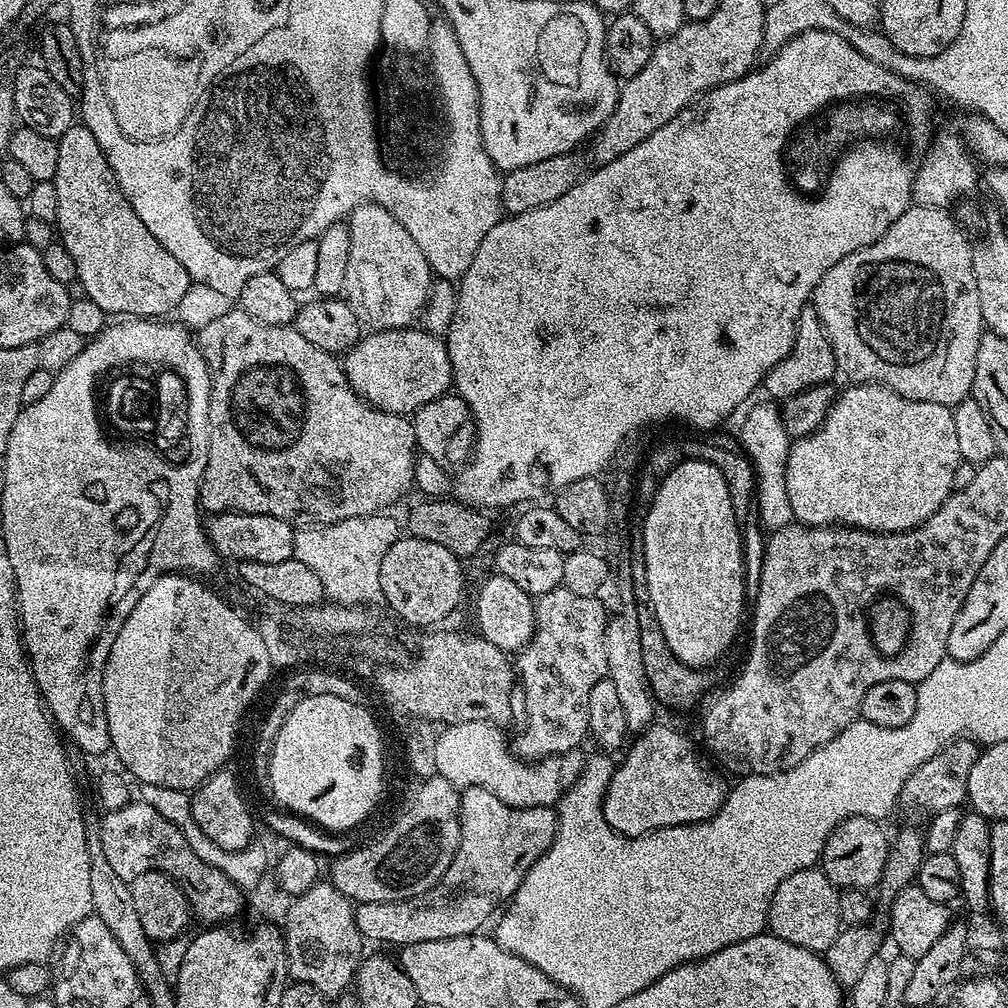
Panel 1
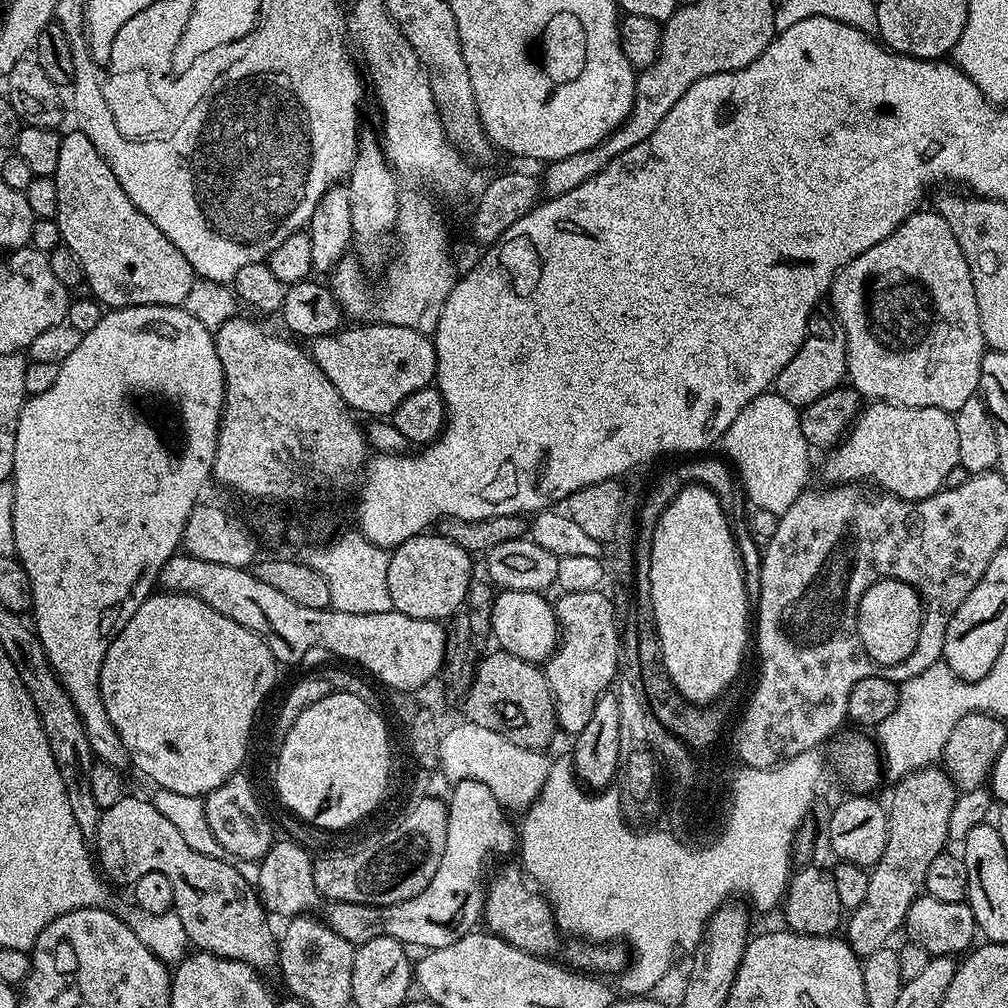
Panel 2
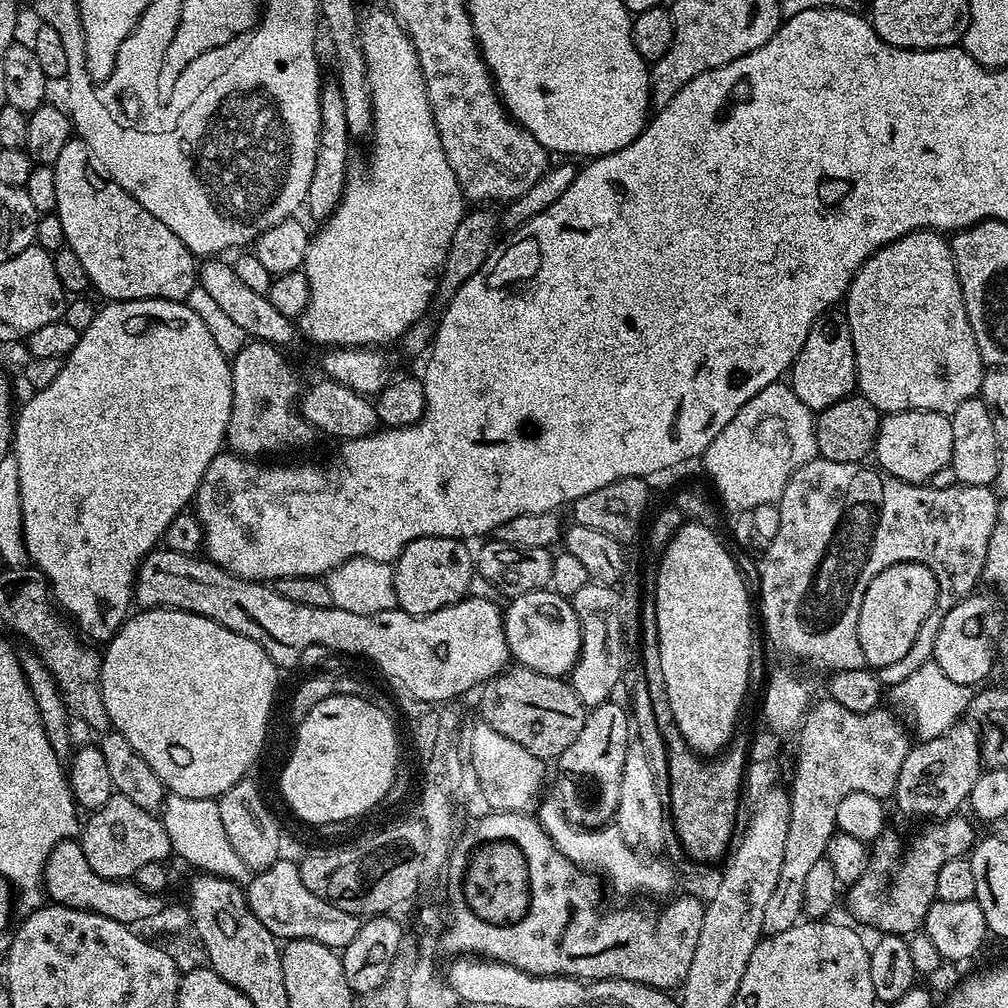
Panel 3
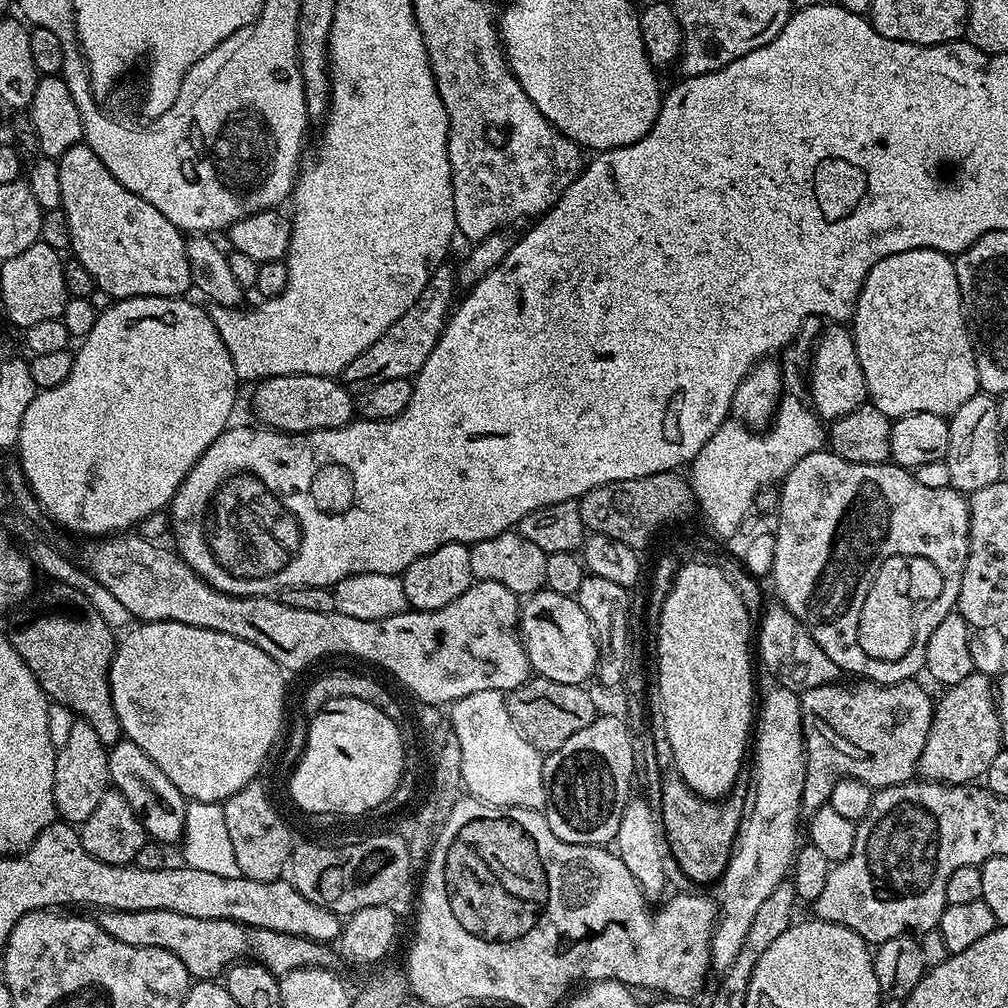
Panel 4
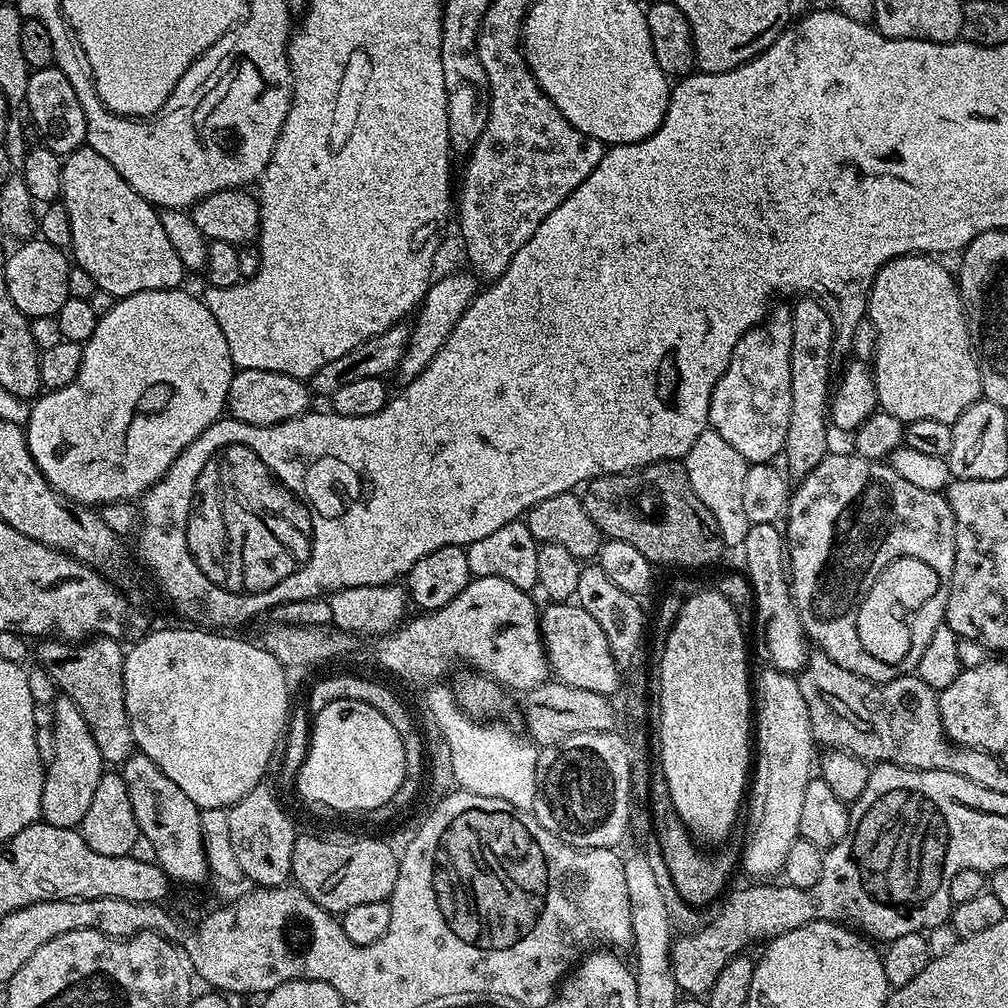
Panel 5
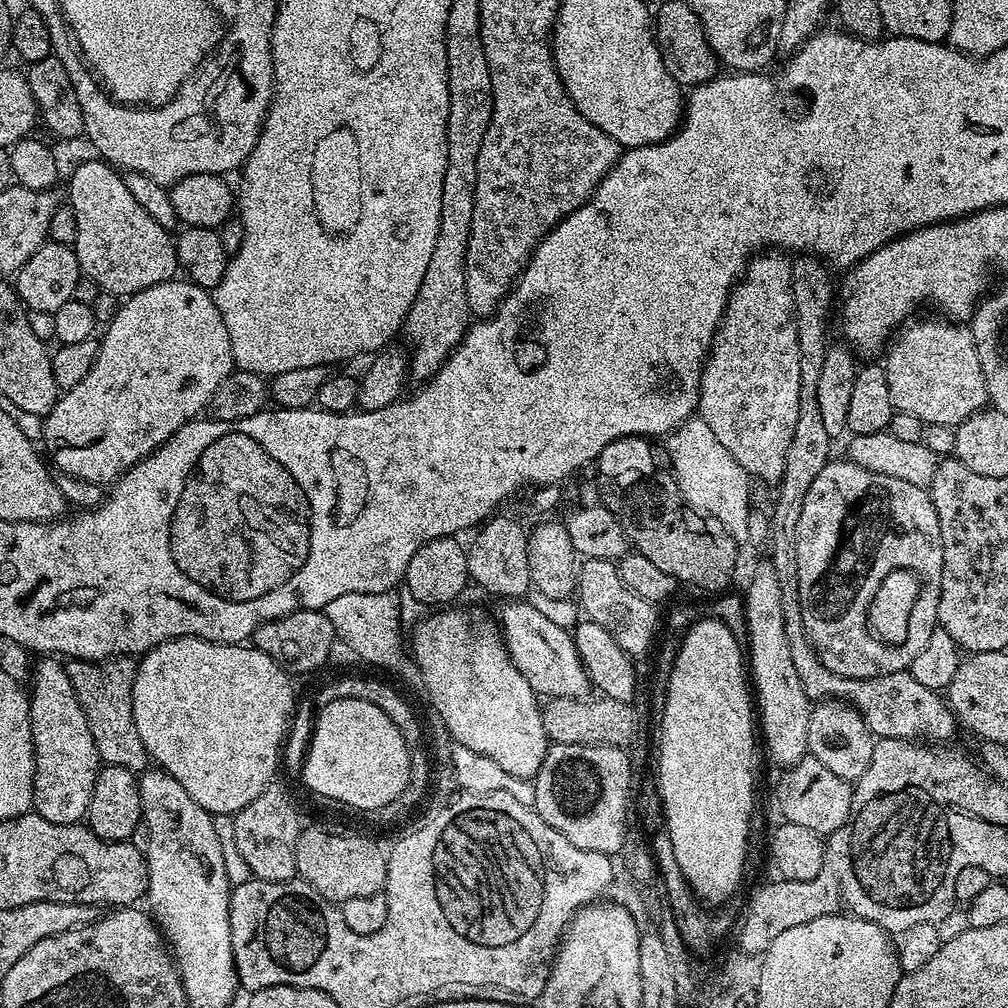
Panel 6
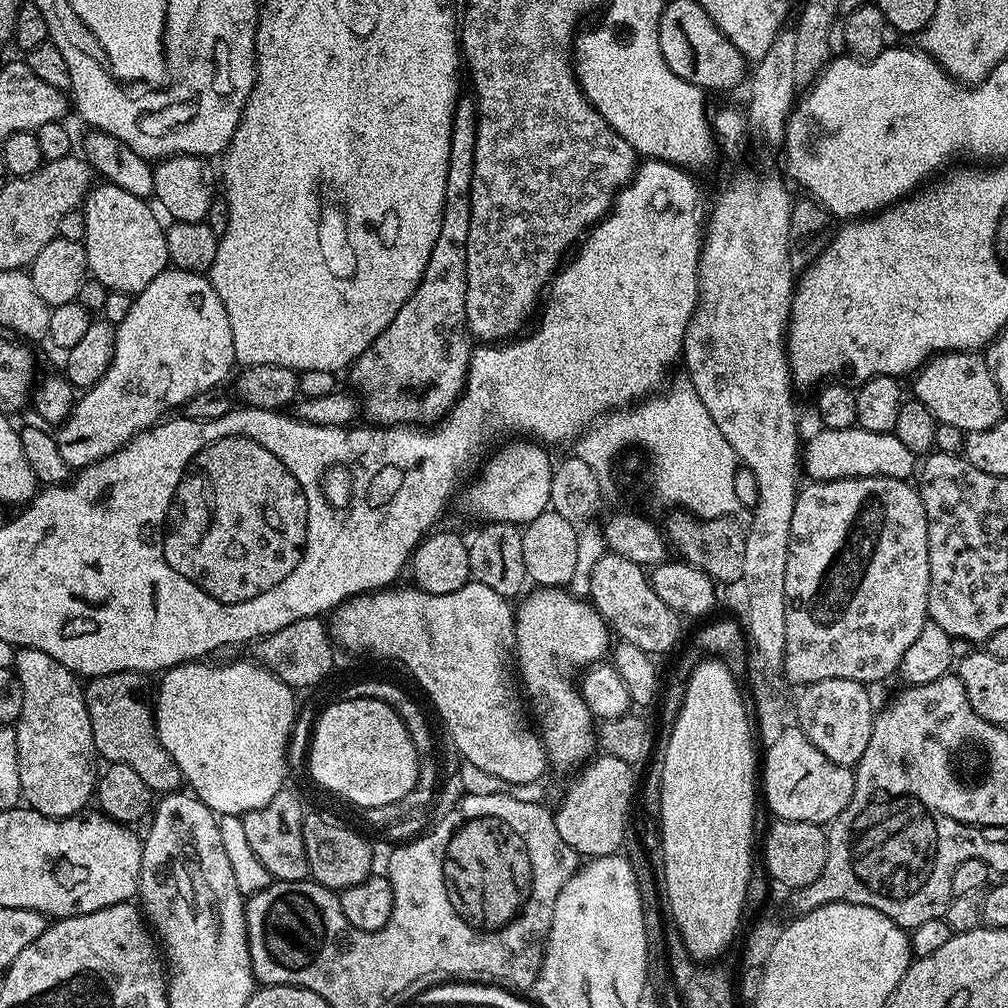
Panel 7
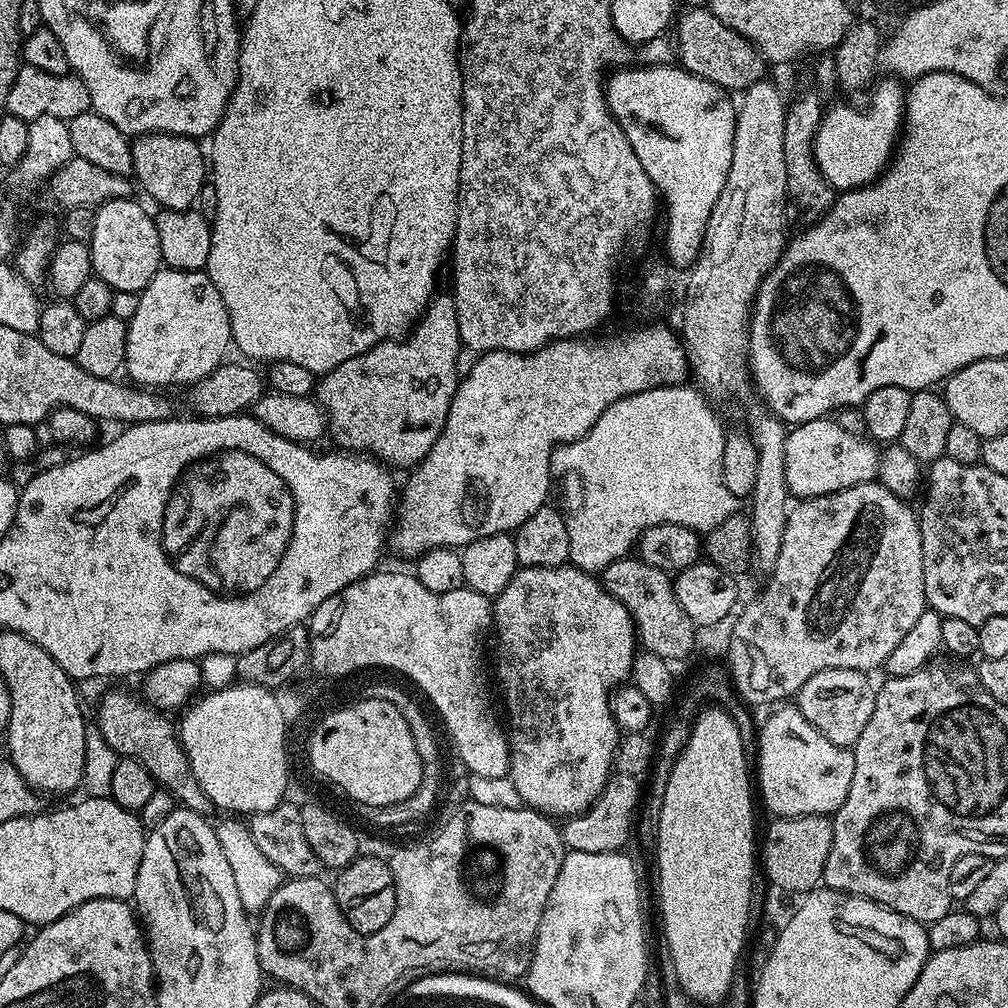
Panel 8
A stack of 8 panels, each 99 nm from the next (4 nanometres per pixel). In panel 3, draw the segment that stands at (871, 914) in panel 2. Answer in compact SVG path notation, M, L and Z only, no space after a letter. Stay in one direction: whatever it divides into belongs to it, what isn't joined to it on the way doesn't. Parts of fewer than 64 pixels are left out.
M957 722L938 738L917 743L906 754L894 793L896 808L904 816L928 816L933 821L955 816L968 803L970 790L982 771L980 738L977 729L968 722Z

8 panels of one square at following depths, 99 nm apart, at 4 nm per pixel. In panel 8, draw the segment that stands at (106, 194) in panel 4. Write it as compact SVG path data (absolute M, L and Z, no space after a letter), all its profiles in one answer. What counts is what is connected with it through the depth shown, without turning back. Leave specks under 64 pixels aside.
M136 198L126 200L111 200L95 209L94 234L90 241L92 249L92 270L100 279L106 281L113 290L120 292L133 292L139 294L144 291L154 278L154 274L161 271L160 247L158 246L158 230L153 213L147 212Z

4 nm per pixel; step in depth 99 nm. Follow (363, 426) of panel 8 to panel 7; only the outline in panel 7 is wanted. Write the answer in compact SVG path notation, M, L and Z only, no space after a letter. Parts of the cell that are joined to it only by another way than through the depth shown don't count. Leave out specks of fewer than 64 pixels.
M457 99L454 118L452 119L452 129L450 130L450 162L446 162L446 194L442 202L442 226L438 230L438 238L434 238L434 250L430 250L430 262L426 262L426 270L422 270L420 285L416 287L414 294L410 294L410 298L406 298L406 302L402 302L402 306L398 310L398 314L394 314L390 326L386 326L386 330L382 330L382 334L378 334L378 338L374 338L371 348L367 348L350 365L353 384L351 387L355 389L362 401L363 415L368 415L372 419L369 421L376 426L431 426L443 420L451 412L453 405L456 404L456 400L464 389L464 382L468 378L468 363L472 361L474 337L469 332L466 322L466 237L470 234L470 190L474 180L474 142L476 141L477 115L478 109L475 99Z

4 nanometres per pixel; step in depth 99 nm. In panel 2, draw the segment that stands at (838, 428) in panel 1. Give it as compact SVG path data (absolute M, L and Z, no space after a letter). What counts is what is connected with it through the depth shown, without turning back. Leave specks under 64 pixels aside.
M872 402L856 417L839 445L827 453L824 476L829 485L873 480L877 489L899 500L921 500L940 491L946 474L960 463L958 426L951 412Z

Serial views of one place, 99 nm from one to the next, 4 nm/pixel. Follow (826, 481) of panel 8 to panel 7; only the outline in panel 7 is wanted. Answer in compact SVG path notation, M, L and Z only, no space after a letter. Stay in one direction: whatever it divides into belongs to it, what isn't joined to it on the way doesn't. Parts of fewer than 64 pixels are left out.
M859 426L850 428L821 427L817 436L807 437L802 448L802 468L809 481L845 480L846 478L866 478L867 476L885 476L895 480L908 480L917 471L917 453L910 451L897 437L895 432L871 432Z

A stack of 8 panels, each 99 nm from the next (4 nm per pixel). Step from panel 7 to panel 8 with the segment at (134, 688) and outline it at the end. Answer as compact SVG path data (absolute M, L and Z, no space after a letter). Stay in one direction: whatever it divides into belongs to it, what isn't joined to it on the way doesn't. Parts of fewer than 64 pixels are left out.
M108 692L100 700L100 705L96 708L96 722L94 728L101 732L102 738L112 750L114 750L120 758L129 756L138 762L142 762L142 766L146 766L146 770L151 774L159 787L165 788L175 799L183 805L183 807L194 810L201 814L208 814L213 811L214 805L210 802L210 798L206 798L206 794L202 790L202 786L198 786L198 778L194 778L194 774L190 770L190 762L188 755L184 752L184 747L180 745L180 737L178 728L175 723L172 724L167 720L165 713L159 709L153 708L147 699L135 696L132 692Z

